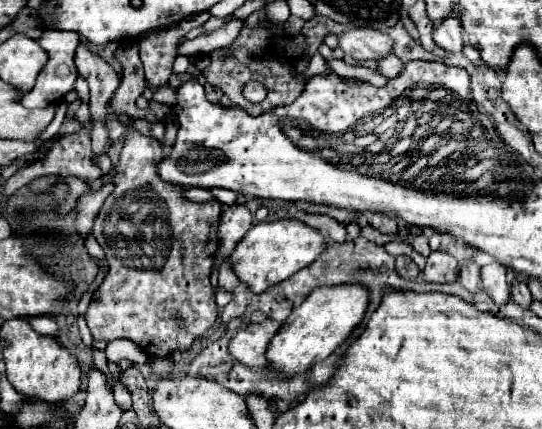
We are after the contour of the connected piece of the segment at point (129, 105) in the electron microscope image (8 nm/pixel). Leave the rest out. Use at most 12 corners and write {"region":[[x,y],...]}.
{"region":[[136,43],[120,47],[122,81],[110,109],[142,119],[146,79]]}

